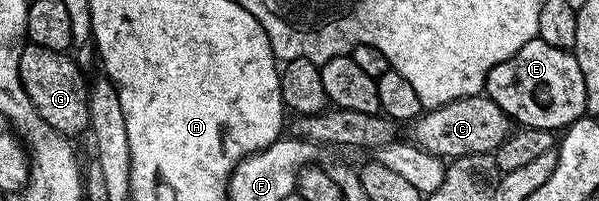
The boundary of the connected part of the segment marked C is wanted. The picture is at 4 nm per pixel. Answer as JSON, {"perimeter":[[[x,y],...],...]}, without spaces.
{"perimeter":[[[480,94],[424,111],[422,116],[414,120],[410,128],[410,139],[421,150],[434,156],[454,158],[478,152],[494,153],[495,148],[501,146],[501,142],[505,142],[505,138],[511,135],[513,122],[505,114],[505,110],[497,106],[497,102],[493,102],[485,94]]]}

